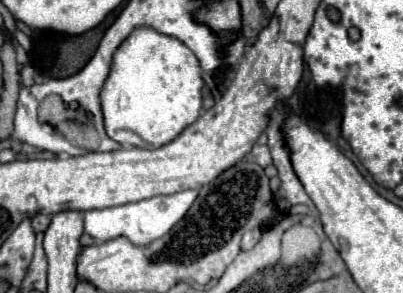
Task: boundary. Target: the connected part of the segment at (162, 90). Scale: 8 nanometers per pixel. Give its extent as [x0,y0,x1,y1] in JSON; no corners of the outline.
[100,27,202,149]

